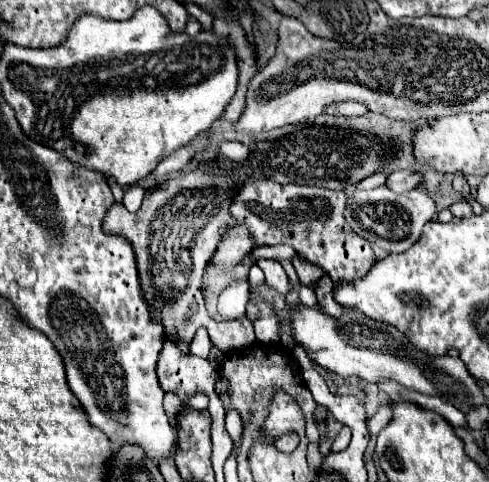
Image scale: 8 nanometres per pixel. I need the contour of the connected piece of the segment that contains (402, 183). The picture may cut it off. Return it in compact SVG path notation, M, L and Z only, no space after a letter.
M404 168L404 170L392 172L386 186L390 186L396 194L404 194L404 192L410 192L412 188L420 186L422 180L424 180L424 172L418 172L418 170L412 170L412 168Z

